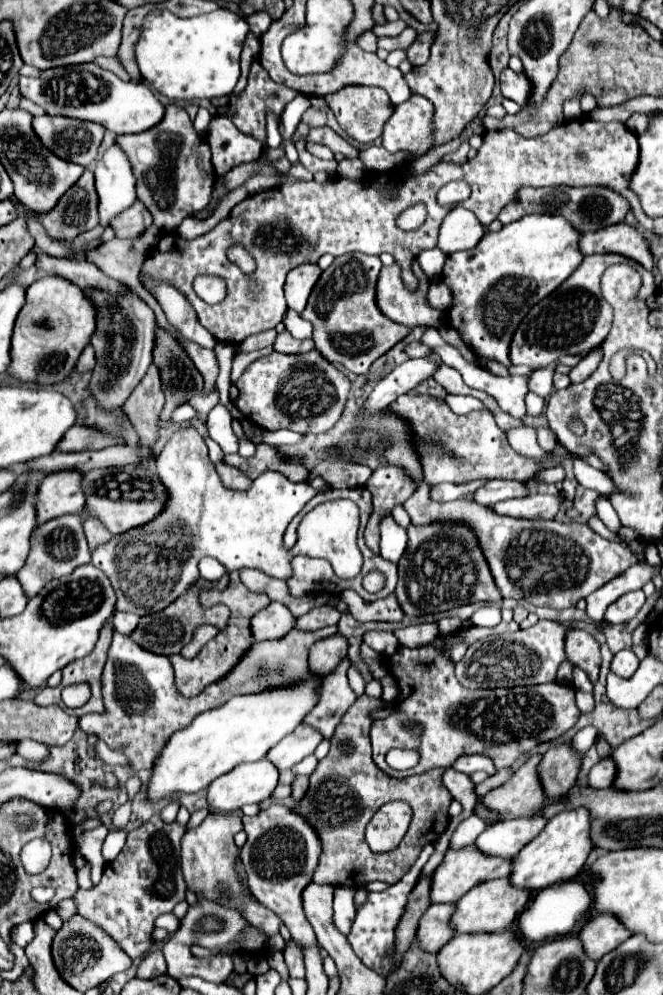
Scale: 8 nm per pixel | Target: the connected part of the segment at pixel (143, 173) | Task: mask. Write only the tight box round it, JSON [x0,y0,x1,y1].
[117,105,215,231]

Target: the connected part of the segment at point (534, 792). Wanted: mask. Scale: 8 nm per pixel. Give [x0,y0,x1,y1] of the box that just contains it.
[481,753,545,819]

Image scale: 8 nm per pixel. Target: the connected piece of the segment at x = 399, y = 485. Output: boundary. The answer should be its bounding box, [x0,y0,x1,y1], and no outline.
[365,465,419,553]

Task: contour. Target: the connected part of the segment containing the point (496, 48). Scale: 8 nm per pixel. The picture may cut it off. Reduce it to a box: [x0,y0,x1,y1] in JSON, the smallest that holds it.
[489,17,509,77]

